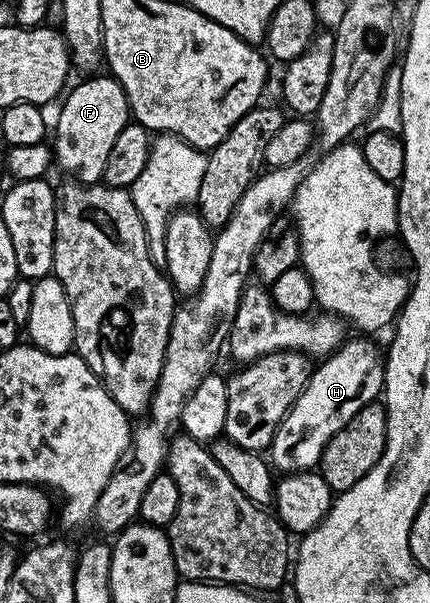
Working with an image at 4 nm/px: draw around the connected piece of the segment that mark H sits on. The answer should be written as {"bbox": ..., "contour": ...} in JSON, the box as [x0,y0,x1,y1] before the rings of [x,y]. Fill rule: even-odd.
{"bbox":[269,339,385,473],"contour":[[[348,339],[336,352],[331,353],[320,363],[323,364],[320,368],[318,365],[312,371],[302,394],[278,424],[275,437],[272,438],[269,447],[269,460],[280,473],[312,471],[318,465],[319,459],[323,457],[323,451],[329,442],[329,438],[333,438],[333,434],[337,434],[337,430],[346,426],[365,405],[374,404],[380,399],[385,388],[383,383],[384,353],[381,348],[379,352],[378,346],[371,341],[374,339],[359,339],[363,340]]]}

